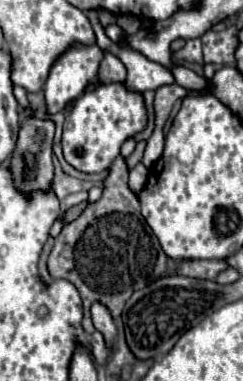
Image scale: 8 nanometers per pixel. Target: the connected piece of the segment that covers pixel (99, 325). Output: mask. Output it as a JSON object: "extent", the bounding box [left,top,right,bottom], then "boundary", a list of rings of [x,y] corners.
{"extent":[92,301,116,345],"boundary":[[[96,301],[96,303],[92,305],[92,323],[94,323],[94,327],[106,337],[106,343],[112,345],[114,339],[116,339],[116,325],[114,325],[114,321],[112,321],[112,315],[110,315],[108,307],[102,305],[100,301]]]}

